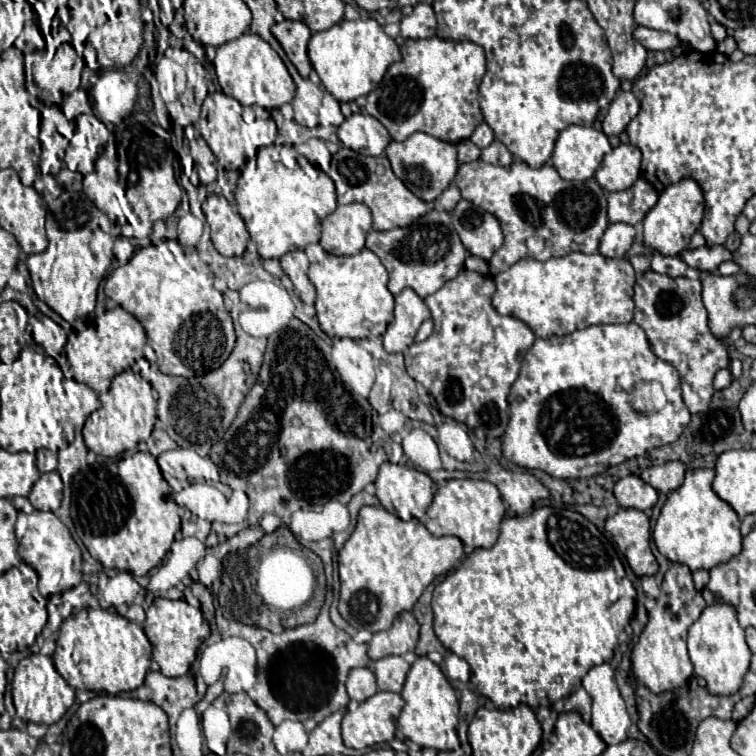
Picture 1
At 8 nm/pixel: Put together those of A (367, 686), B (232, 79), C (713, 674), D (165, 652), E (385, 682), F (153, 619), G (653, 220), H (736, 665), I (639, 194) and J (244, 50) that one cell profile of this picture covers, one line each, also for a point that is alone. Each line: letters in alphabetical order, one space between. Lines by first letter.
A
B J
C H
D F
E
G
I

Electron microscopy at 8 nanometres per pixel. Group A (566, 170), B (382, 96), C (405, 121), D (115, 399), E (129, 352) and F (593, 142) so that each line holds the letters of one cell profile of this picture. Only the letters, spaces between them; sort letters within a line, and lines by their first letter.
A F
B C
D
E

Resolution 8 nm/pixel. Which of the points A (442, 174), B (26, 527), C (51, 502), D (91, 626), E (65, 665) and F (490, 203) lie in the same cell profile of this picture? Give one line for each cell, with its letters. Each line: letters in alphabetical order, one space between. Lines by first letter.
A
B
C
D E
F

